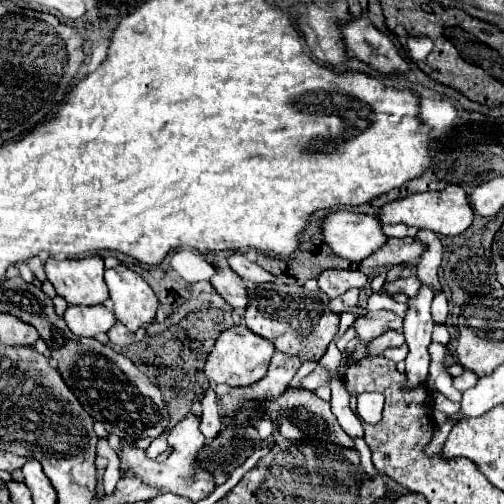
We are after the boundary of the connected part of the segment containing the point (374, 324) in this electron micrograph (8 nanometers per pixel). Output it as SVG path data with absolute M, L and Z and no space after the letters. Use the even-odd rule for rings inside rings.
M375 311L375 313L367 313L367 317L361 317L359 321L355 321L353 327L361 339L371 341L371 339L383 335L385 331L389 331L391 327L395 331L403 329L403 319L393 311Z

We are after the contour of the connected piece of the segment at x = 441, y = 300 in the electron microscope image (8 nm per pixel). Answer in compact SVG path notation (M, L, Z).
M444 291L435 295L431 305L432 319L435 324L444 324L448 314L448 302Z

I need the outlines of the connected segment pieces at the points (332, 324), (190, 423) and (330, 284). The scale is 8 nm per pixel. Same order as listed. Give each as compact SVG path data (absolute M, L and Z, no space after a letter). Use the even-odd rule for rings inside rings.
M281 285L279 291L265 291L265 295L249 295L249 305L243 313L243 323L253 333L275 343L275 349L289 355L299 355L301 361L321 359L327 351L327 345L333 341L339 317L327 309L327 295L321 291L309 291L299 285Z
M189 414L174 426L167 437L172 452L163 462L157 463L157 461L149 459L147 453L143 449L135 447L133 443L121 443L121 449L117 451L117 457L121 461L121 475L137 473L147 485L157 485L157 487L167 489L171 493L183 495L183 497L187 497L187 499L191 499L195 503L205 499L215 489L215 483L213 483L211 473L201 471L199 467L193 465L193 457L196 457L194 459L197 461L200 450L206 445L206 439L200 432L199 425L200 419Z
M325 269L319 277L317 277L319 289L323 293L327 293L331 299L343 295L347 289L351 287L365 287L367 285L367 275L359 269L349 271L349 269Z

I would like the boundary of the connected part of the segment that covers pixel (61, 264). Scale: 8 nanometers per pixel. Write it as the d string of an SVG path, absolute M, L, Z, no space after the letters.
M99 255L85 259L47 259L47 279L57 289L57 295L75 305L99 305L109 293L103 281L103 259Z

